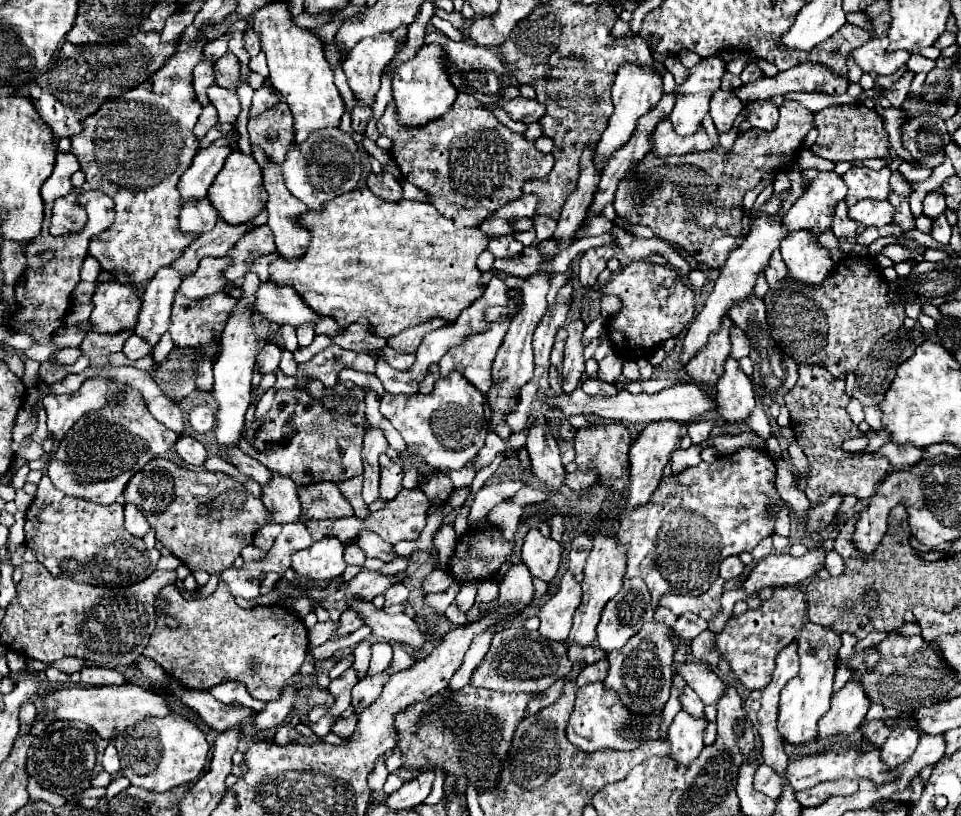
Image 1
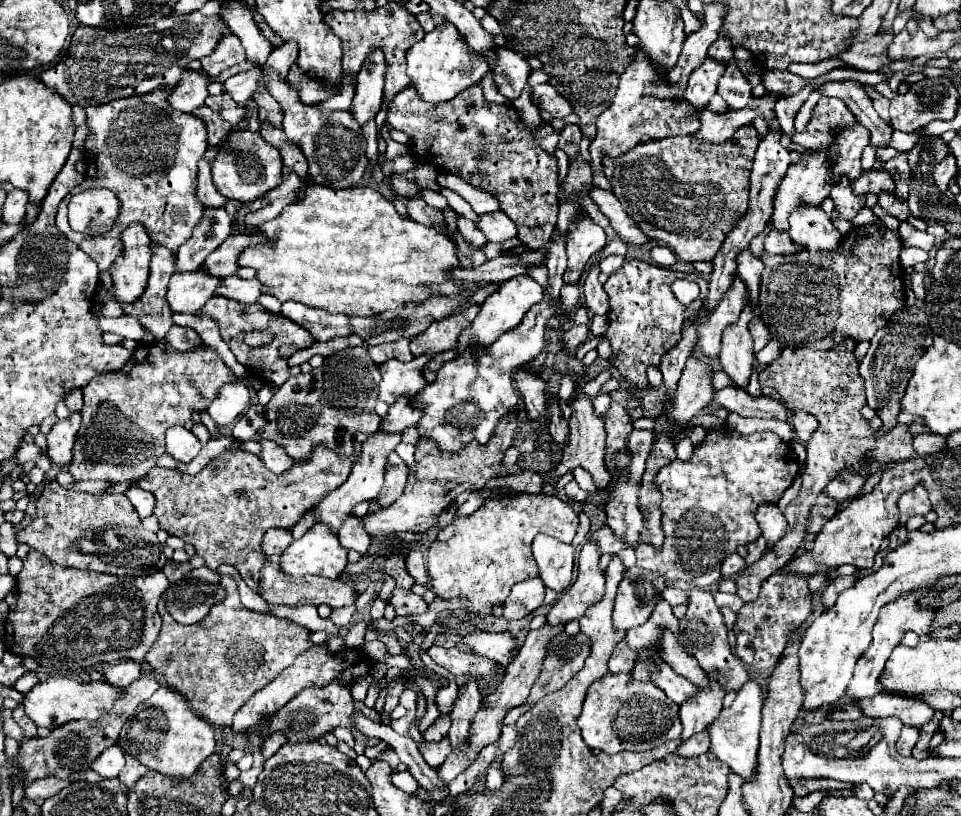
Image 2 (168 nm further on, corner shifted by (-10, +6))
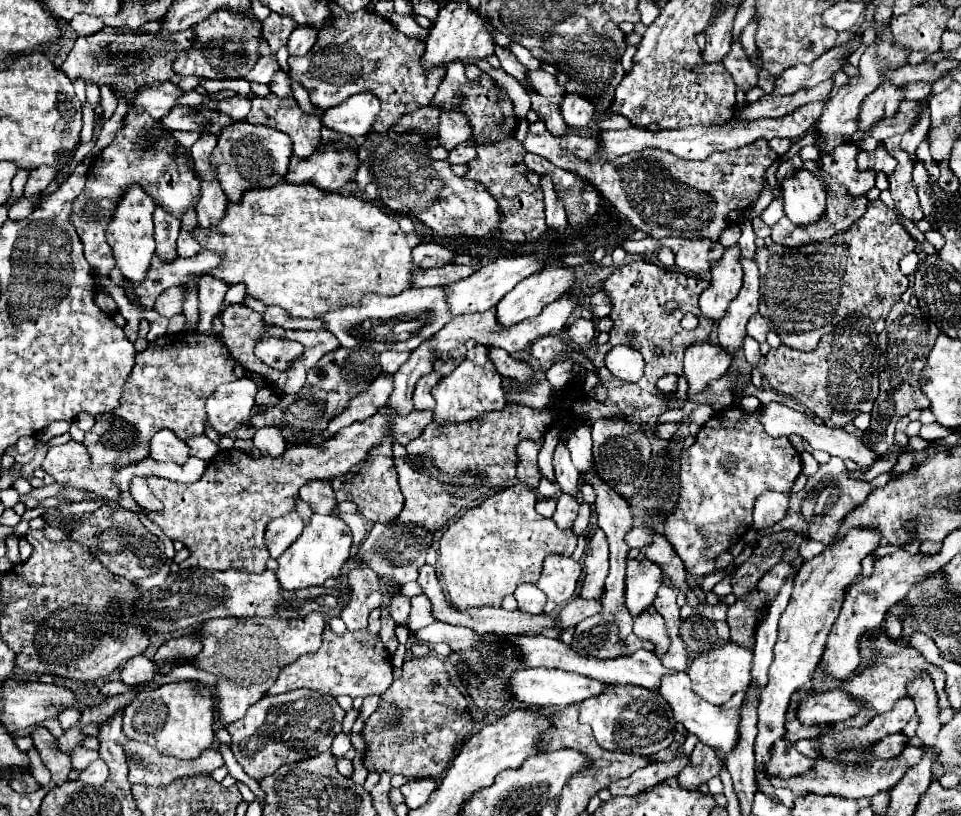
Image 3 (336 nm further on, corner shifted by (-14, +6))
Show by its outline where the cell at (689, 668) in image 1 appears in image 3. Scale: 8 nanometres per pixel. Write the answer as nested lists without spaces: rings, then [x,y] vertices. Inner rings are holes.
[[[649,606],[639,618],[635,618],[633,634],[637,634],[641,640],[653,642],[653,644],[655,644],[655,654],[657,654],[657,658],[663,658],[663,656],[667,654],[669,644],[671,644],[671,638],[669,638],[669,634],[667,634],[663,616],[657,614],[657,610],[655,610],[653,606]]]

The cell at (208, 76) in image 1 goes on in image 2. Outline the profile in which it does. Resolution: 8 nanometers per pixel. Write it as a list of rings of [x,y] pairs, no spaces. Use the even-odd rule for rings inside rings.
[[[187,70],[187,72],[183,72],[181,80],[169,94],[167,102],[173,110],[191,112],[191,110],[203,106],[205,98],[207,98],[207,76],[201,72]]]

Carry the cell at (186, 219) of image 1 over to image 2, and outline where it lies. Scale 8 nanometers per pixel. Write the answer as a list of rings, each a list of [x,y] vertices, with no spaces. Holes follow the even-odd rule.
[[[205,160],[199,162],[199,178],[197,180],[199,180],[197,196],[199,196],[199,200],[203,200],[205,206],[225,206],[227,204],[227,200],[217,192],[215,184],[211,180],[211,166]]]

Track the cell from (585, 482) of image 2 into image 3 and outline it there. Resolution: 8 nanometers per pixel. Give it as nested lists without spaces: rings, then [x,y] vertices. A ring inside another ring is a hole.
[[[583,501],[580,504],[577,518],[573,524],[573,532],[575,532],[577,536],[585,534],[587,530],[590,517],[591,517],[591,507],[590,506],[591,505],[586,501]]]

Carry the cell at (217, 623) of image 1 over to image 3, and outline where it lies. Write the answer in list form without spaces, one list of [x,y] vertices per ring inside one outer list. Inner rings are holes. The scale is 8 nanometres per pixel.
[[[309,612],[307,616],[301,618],[217,618],[217,620],[207,620],[197,628],[197,638],[203,642],[203,650],[199,656],[195,656],[193,666],[207,670],[217,676],[217,682],[213,686],[213,692],[217,694],[217,704],[219,704],[219,724],[229,726],[231,722],[243,718],[247,714],[247,706],[259,702],[263,694],[275,684],[279,672],[295,662],[303,654],[313,654],[321,646],[321,634],[325,628],[325,620],[321,612]]]

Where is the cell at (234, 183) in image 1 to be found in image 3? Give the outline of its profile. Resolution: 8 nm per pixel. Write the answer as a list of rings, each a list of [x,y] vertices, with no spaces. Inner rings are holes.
[[[233,122],[219,134],[219,144],[213,150],[211,162],[217,166],[217,176],[223,192],[231,202],[239,202],[251,188],[271,188],[287,174],[291,158],[291,138],[269,126],[249,122]]]

